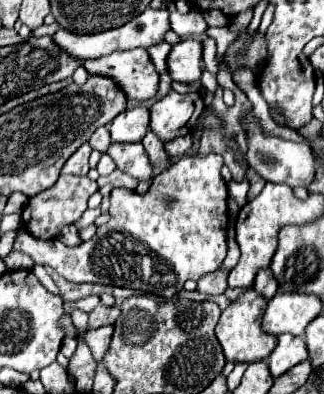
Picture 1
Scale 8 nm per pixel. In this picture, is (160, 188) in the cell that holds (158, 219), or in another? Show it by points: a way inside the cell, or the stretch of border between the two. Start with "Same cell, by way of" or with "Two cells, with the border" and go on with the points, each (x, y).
Same cell, by way of (160, 204)

